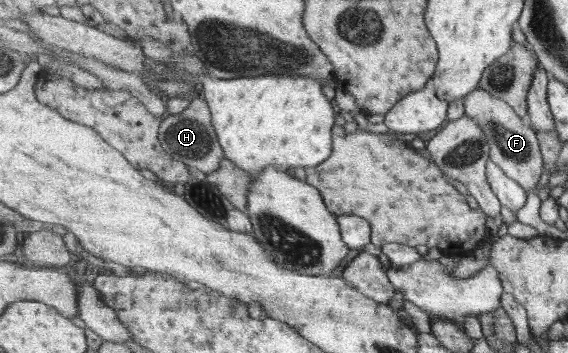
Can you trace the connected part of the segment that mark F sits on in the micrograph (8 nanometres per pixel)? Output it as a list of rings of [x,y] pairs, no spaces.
[[[478,87],[472,94],[467,94],[463,98],[465,100],[465,116],[471,117],[485,131],[485,138],[491,145],[491,160],[500,165],[528,193],[534,191],[538,187],[545,169],[537,130],[527,118],[518,116],[509,103],[485,89]]]

